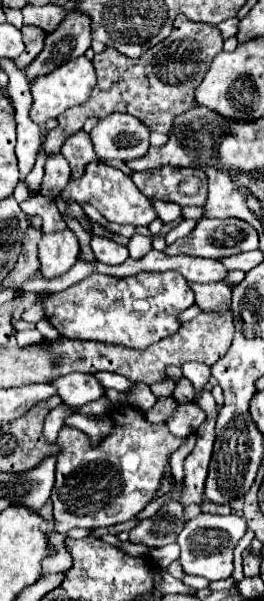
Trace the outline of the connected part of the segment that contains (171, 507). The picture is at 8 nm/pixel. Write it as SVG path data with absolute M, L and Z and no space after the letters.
M171 499L165 505L161 505L161 509L153 517L137 523L129 531L129 541L143 543L151 549L163 547L167 543L177 541L177 535L181 533L183 525L185 525L183 505L177 499Z

